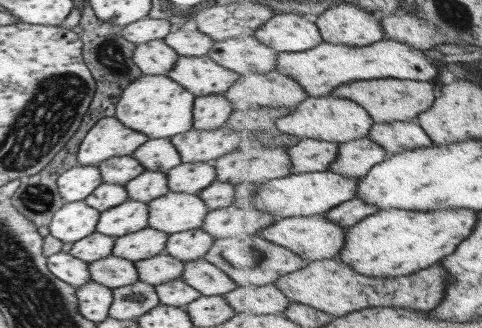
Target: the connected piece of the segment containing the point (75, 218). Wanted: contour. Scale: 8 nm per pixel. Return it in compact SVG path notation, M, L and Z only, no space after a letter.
M85 201L63 203L51 216L47 225L49 235L64 242L77 242L92 232L99 218L99 211Z

